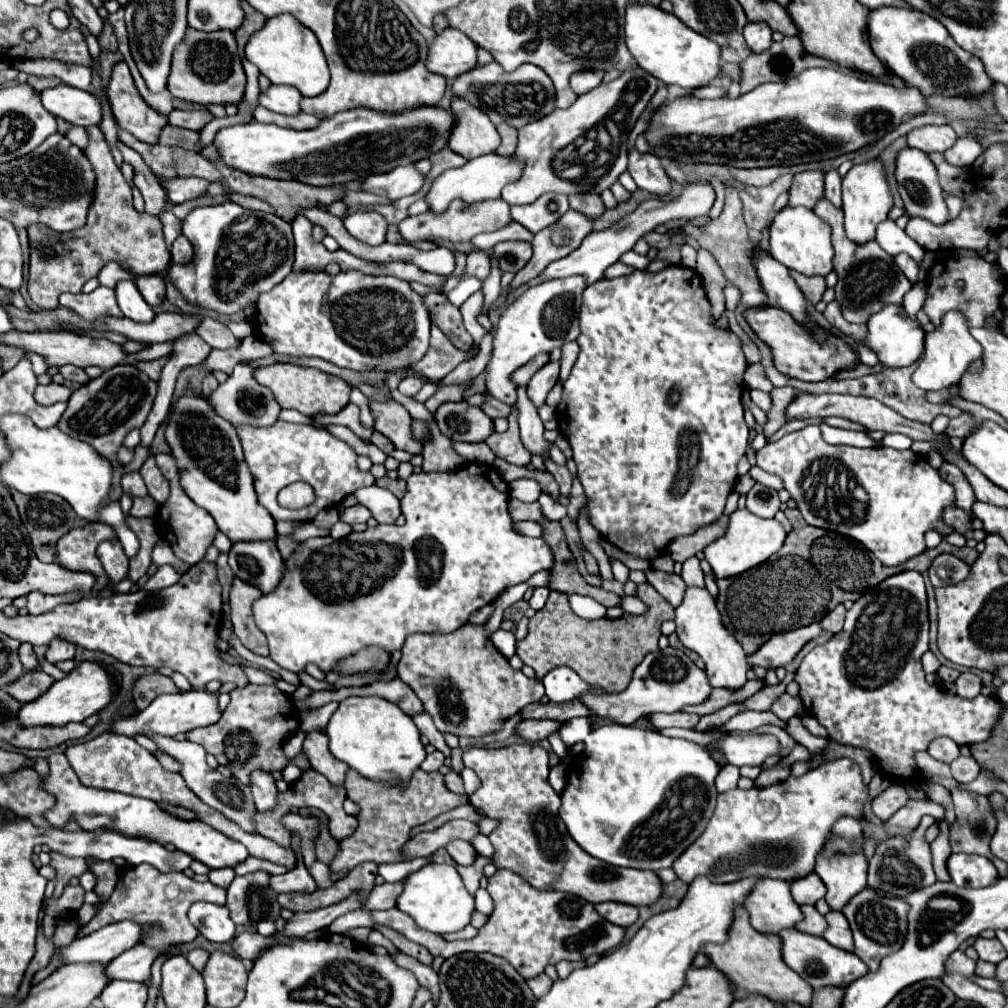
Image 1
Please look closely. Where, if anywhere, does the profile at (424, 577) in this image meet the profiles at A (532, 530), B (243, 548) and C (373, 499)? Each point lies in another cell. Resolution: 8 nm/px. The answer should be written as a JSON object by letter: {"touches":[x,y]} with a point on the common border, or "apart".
{"A":{"touches":[523,534]},"B":{"touches":[279,579]},"C":{"touches":[386,524]}}

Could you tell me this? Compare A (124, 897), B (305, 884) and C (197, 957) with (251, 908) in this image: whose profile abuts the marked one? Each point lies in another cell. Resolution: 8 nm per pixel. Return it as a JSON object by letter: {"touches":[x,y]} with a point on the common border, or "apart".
{"A":{"touches":[226,896]},"B":{"touches":[271,887]},"C":"apart"}

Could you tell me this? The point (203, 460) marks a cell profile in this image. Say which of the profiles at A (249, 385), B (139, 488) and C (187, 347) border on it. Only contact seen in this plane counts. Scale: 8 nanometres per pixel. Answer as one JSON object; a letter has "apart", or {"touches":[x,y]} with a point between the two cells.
{"A":{"touches":[219,414]},"B":"apart","C":{"touches":[168,411]}}

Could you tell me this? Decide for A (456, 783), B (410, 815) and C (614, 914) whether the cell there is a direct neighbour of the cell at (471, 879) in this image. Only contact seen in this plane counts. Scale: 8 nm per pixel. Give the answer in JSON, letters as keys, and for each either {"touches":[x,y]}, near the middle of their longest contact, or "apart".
{"A":"apart","B":"apart","C":"apart"}

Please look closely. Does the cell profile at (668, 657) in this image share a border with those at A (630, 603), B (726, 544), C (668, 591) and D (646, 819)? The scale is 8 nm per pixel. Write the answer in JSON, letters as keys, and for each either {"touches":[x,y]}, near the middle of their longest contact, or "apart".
{"A":"apart","B":"apart","C":"apart","D":{"touches":[622,724]}}

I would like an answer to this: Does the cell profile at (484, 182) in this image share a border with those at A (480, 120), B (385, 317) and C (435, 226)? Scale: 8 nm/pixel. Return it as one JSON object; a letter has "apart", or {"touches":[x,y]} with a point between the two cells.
{"A":{"touches":[482,155]},"B":"apart","C":{"touches":[464,202]}}

